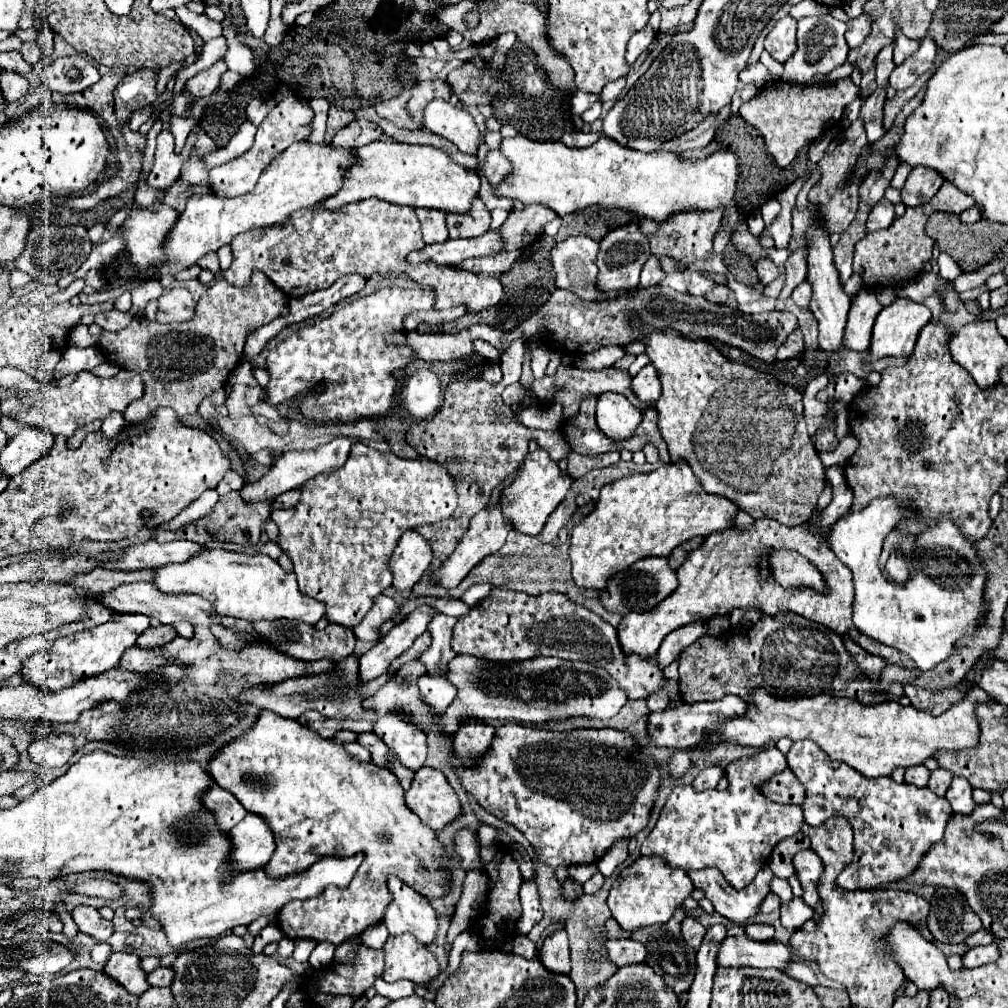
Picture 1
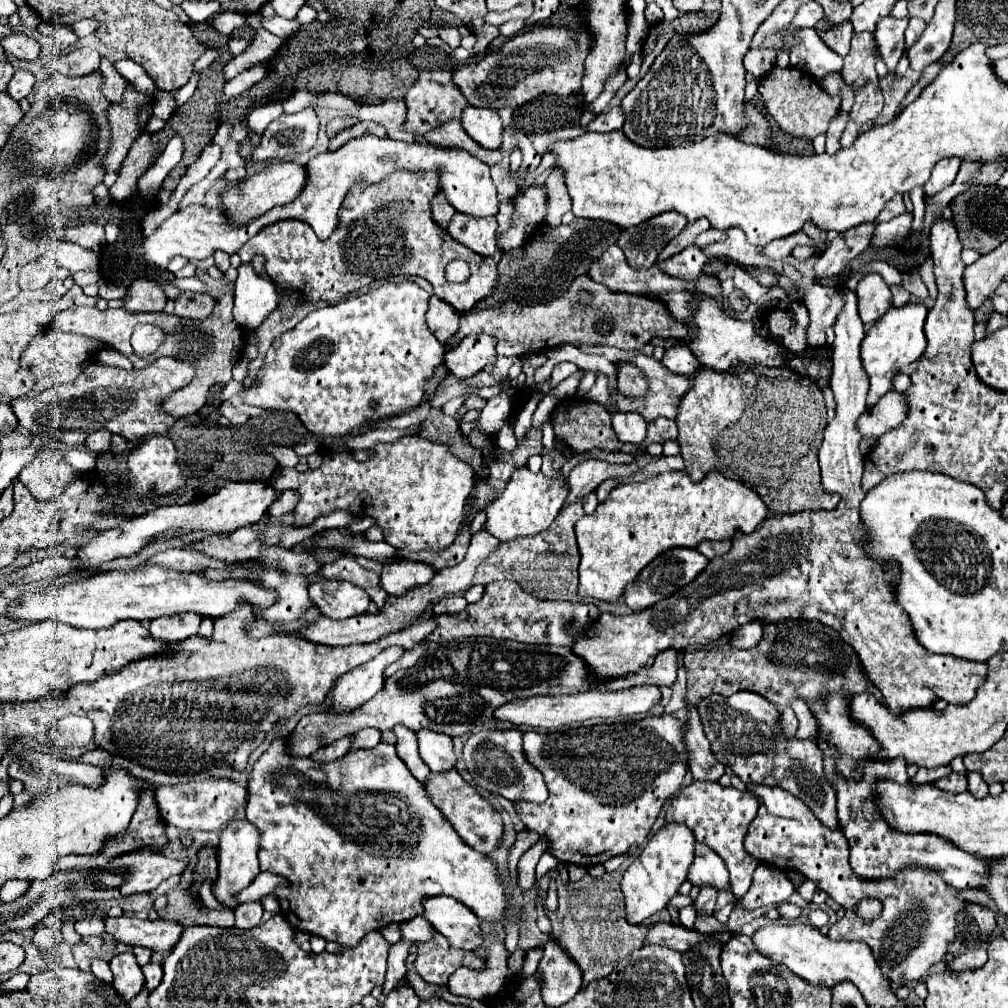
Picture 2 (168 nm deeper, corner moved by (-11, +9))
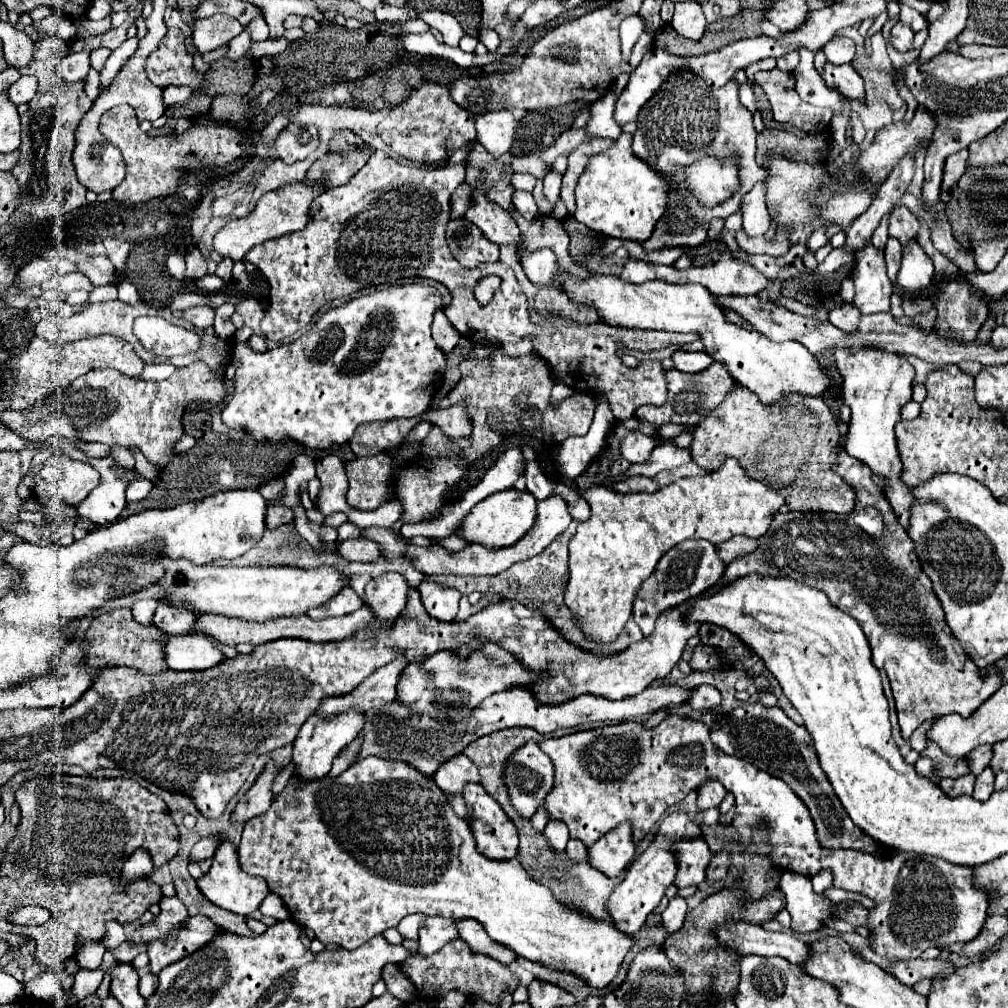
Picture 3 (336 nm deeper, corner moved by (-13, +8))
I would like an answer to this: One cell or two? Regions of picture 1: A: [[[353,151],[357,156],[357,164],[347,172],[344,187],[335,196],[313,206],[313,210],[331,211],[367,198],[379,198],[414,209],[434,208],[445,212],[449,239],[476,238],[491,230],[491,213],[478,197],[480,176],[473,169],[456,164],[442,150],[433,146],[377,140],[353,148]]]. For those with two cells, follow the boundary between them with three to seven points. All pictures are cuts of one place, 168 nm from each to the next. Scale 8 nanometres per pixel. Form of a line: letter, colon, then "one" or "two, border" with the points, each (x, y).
A: two, border (477, 197), (472, 201), (469, 210), (464, 212), (448, 211), (446, 213)

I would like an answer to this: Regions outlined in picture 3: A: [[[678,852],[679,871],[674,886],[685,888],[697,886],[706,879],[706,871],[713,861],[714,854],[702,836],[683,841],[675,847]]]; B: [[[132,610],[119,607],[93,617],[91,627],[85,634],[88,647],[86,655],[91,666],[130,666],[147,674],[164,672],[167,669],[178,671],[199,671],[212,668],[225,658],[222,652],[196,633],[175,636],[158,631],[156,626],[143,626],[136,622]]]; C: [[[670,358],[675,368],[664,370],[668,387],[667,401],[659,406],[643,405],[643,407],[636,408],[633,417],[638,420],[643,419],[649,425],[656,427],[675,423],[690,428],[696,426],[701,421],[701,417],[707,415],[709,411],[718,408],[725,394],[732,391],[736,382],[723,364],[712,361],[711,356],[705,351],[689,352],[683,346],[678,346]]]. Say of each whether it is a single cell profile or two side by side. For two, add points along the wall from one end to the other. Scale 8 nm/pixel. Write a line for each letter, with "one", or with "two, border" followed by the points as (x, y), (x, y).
A: one
B: two, border (164, 634), (162, 653), (168, 668)
C: two, border (712, 361), (709, 367), (694, 373), (675, 368)

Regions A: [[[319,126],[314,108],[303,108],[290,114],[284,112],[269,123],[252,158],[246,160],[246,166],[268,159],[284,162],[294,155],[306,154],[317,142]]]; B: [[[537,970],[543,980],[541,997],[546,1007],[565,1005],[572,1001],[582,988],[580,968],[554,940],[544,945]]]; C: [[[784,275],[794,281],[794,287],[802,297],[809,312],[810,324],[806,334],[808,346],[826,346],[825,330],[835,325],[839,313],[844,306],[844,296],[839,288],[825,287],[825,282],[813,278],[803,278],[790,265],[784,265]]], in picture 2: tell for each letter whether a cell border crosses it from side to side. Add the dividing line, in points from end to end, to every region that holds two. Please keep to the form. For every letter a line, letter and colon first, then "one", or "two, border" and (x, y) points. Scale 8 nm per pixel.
A: one
B: one
C: one

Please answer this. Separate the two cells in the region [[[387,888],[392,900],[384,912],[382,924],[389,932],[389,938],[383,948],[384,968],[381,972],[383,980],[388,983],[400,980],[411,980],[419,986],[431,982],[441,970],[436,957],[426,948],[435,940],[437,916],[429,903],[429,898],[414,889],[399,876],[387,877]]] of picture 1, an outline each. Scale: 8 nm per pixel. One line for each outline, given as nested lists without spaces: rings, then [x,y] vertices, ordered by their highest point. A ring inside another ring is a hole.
[[[390,875],[387,877],[387,888],[392,894],[392,900],[384,912],[382,924],[388,929],[389,937],[410,934],[424,945],[429,945],[435,940],[437,930],[437,916],[429,903],[429,898],[414,891],[414,889],[399,876]]]
[[[410,934],[389,937],[383,948],[383,980],[388,983],[411,980],[419,986],[431,982],[441,969],[426,947]]]

